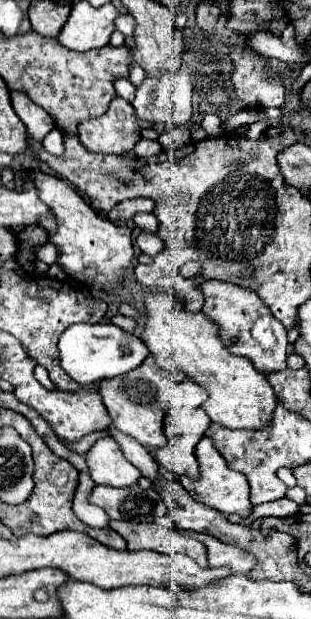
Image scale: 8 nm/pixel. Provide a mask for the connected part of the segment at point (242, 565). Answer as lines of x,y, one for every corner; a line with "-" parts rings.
180,530
182,534
188,534
192,538
200,538
206,548
208,548
208,562
210,562
210,568
230,568
232,574
248,574
256,564
258,560
246,552
246,550
240,550
236,546
228,546
216,538
210,538
208,534
196,534
196,532
184,532

